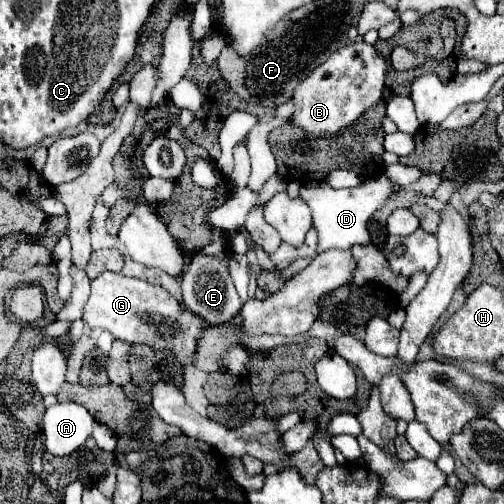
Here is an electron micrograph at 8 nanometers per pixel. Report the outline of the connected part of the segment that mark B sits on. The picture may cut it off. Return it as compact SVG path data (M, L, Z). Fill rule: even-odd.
M368 43L346 45L338 55L330 55L320 67L312 71L294 91L296 111L292 123L314 135L334 135L352 125L366 109L382 99L386 79L386 61Z

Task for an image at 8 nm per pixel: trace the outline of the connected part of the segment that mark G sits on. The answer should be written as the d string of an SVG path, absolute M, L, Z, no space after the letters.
M106 271L92 281L92 293L84 307L84 323L88 323L92 329L106 329L122 341L174 351L182 365L190 365L188 353L196 349L196 339L206 325L198 315L182 309L178 301L162 287L150 287L142 279L124 277L112 271Z

